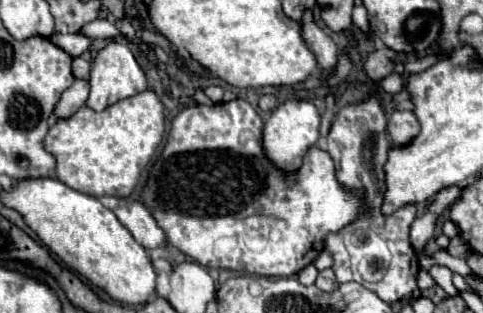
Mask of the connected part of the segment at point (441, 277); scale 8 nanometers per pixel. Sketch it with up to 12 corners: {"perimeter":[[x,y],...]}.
{"perimeter":[[443,265],[429,269],[437,285],[447,295],[459,297],[461,291],[451,283],[453,273]]}

